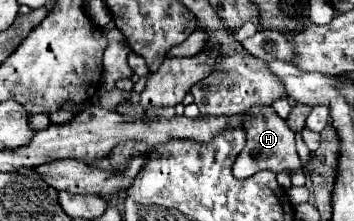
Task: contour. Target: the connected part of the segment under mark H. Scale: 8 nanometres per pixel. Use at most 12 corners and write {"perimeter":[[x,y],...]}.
{"perimeter":[[257,105],[243,121],[247,145],[237,179],[263,169],[301,169],[295,133],[273,107]]}

